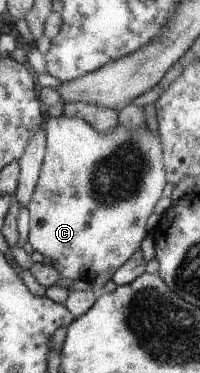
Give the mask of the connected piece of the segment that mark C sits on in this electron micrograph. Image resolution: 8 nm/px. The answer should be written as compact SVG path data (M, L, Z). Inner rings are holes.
M62 116L48 118L44 134L44 158L26 206L29 212L27 242L34 251L52 260L60 278L90 283L98 274L110 276L139 248L147 234L148 215L152 214L166 184L158 134L146 128L126 130L120 124L110 132L96 132L84 120Z

